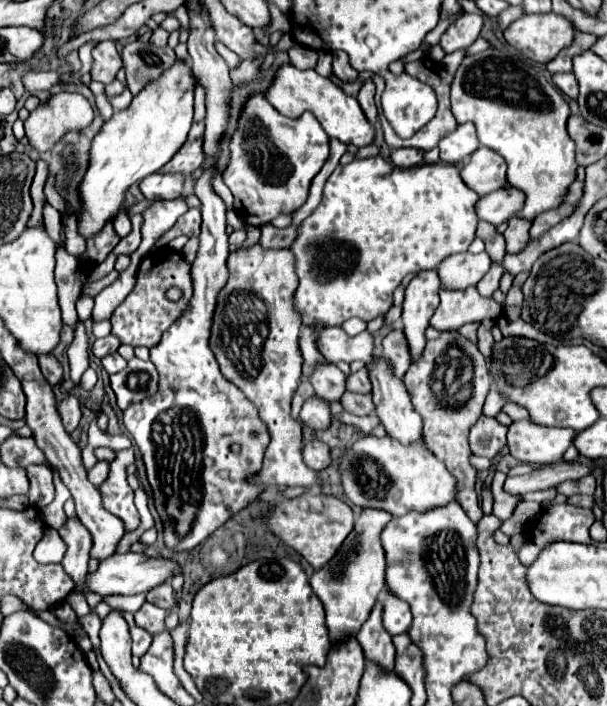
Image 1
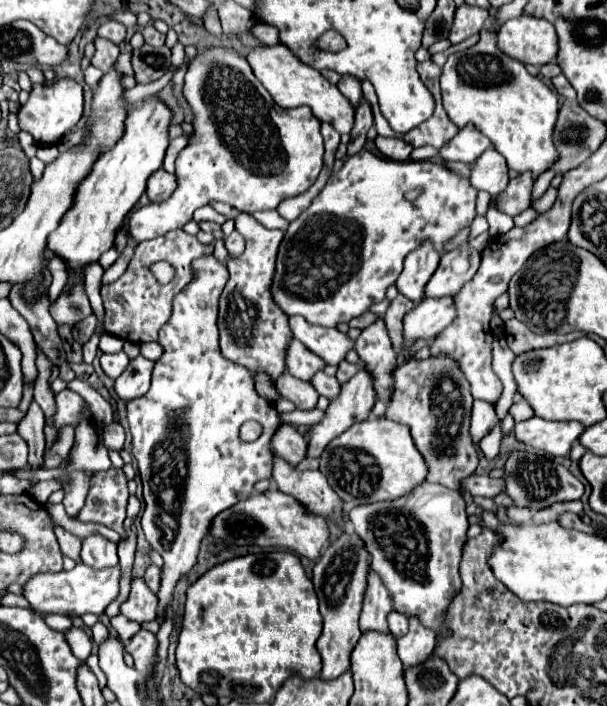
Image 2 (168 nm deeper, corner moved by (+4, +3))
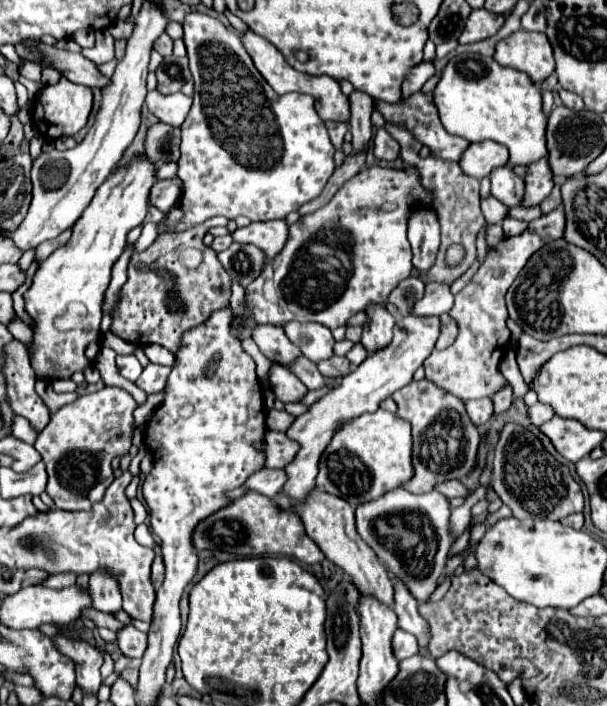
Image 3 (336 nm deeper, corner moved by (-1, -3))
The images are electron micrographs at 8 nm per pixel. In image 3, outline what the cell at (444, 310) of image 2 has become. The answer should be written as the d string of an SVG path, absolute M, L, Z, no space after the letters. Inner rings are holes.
M437 316L399 318L395 324L393 340L387 344L387 348L381 348L381 350L369 354L361 366L357 366L349 376L341 378L341 386L327 392L323 398L319 398L315 404L311 404L305 414L299 414L295 418L295 422L287 428L285 434L299 444L299 452L285 466L287 482L283 484L281 492L277 494L277 506L281 510L285 510L285 512L293 510L295 502L303 502L309 496L309 492L313 492L317 488L315 478L317 478L319 456L325 450L325 446L329 444L337 426L343 420L361 416L365 412L375 412L387 396L391 396L395 390L409 384L413 380L413 372L419 366L423 366L425 358L435 348L437 336L439 336L439 318Z

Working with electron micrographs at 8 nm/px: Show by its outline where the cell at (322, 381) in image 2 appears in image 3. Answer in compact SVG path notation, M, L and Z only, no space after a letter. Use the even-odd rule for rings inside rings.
M301 356L301 358L297 358L293 364L289 364L287 366L309 390L317 390L317 388L323 388L325 386L325 378L319 374L319 370L317 370L317 366L309 360L309 358L305 358L305 356Z

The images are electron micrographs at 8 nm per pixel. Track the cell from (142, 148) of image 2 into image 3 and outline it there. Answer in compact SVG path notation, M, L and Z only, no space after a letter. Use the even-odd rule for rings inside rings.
M135 158L127 168L111 174L95 192L89 208L81 214L81 220L73 226L73 234L69 242L57 248L51 256L47 256L35 276L27 292L23 294L25 312L33 318L33 342L29 344L31 366L37 374L37 380L69 380L75 372L85 370L95 356L99 354L99 324L101 324L101 302L103 294L111 282L111 268L123 254L127 246L127 234L131 228L143 224L147 214L149 190L155 182L155 166L145 158Z

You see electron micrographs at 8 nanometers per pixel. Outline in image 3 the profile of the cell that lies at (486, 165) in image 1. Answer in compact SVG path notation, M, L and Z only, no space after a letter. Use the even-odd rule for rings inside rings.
M495 168L491 172L491 194L505 206L519 206L525 194L525 182L511 168Z

